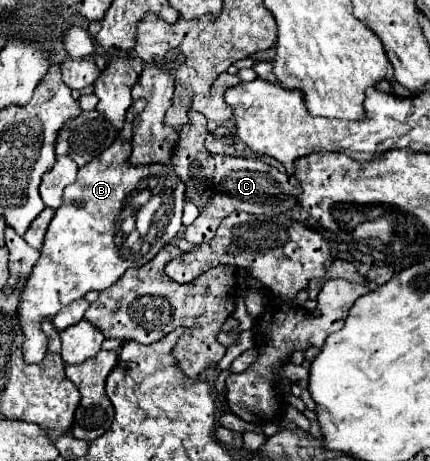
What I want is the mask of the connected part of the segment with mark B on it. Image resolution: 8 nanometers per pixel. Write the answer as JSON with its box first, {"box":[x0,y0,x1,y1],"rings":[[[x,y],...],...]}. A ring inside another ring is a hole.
{"box":[18,99,184,363],"rings":[[[144,99],[134,101],[116,141],[102,155],[78,169],[78,179],[66,187],[62,205],[56,209],[48,225],[40,259],[22,289],[18,305],[20,327],[26,337],[22,343],[26,363],[40,363],[44,359],[48,337],[40,329],[42,319],[54,317],[56,311],[84,297],[88,291],[108,289],[124,275],[126,269],[146,265],[182,229],[184,185],[172,167],[160,163],[136,167],[128,163],[132,147],[132,119],[144,105]],[[144,197],[156,197],[158,207],[148,231],[144,235],[130,235],[136,231],[134,221],[138,211],[144,207]]]}

